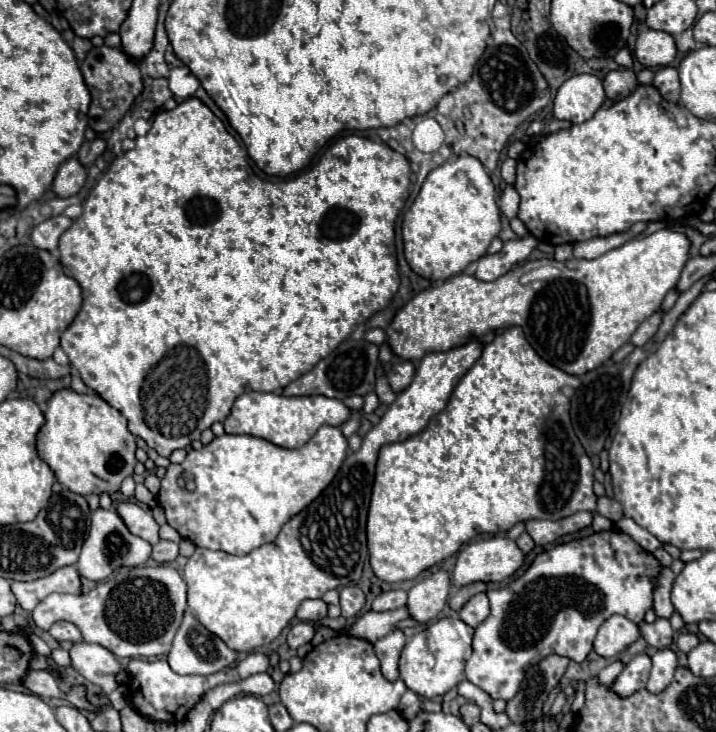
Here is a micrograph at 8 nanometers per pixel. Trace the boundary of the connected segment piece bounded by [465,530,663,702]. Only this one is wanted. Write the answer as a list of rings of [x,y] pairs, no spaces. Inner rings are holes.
[[[605,530],[585,540],[573,540],[541,552],[521,578],[501,590],[487,592],[491,614],[475,628],[473,656],[465,668],[467,680],[485,690],[493,700],[509,702],[517,694],[525,670],[541,662],[541,658],[561,654],[577,664],[585,662],[591,652],[593,638],[607,618],[621,614],[637,624],[645,618],[645,612],[653,608],[653,586],[657,586],[657,574],[661,574],[661,570],[661,562],[657,562],[651,552],[641,550],[633,538],[617,530]]]

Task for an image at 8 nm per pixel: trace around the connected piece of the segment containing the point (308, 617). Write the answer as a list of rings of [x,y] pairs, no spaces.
[[[305,600],[297,610],[297,618],[303,622],[319,622],[327,618],[327,604],[323,600]]]

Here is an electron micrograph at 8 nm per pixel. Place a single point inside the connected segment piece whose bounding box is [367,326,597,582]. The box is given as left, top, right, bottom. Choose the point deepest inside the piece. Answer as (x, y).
(479, 467)

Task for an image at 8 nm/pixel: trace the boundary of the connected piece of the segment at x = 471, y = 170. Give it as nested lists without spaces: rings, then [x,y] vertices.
[[[459,156],[429,172],[419,196],[405,212],[401,224],[403,254],[415,274],[441,282],[461,274],[471,262],[485,256],[499,230],[501,212],[489,174],[477,158]]]

